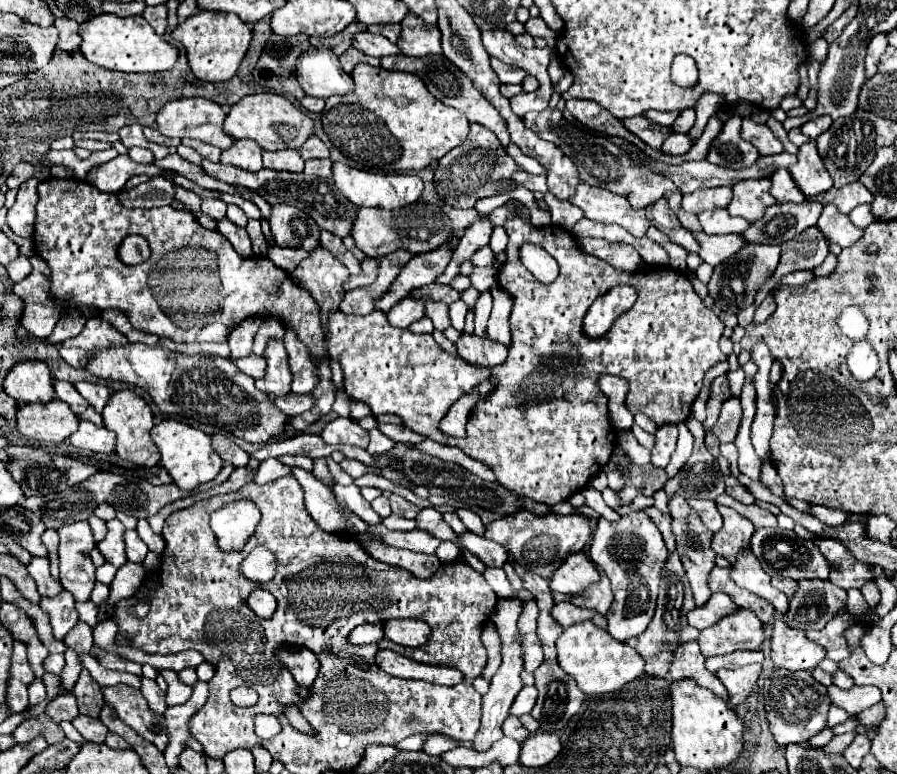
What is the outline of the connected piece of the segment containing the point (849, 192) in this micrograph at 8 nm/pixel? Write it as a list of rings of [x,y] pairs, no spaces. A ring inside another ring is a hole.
[[[854,181],[854,183],[848,183],[844,187],[832,187],[830,191],[824,191],[822,195],[816,195],[814,197],[816,201],[820,201],[822,205],[826,203],[834,203],[840,211],[846,211],[850,213],[856,205],[862,205],[862,203],[872,203],[872,193],[862,187],[862,181]]]

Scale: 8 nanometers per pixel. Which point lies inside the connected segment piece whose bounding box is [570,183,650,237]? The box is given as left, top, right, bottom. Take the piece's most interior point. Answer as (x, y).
(600, 205)

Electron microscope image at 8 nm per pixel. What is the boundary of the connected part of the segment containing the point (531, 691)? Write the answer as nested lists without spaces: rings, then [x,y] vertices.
[[[524,685],[524,687],[520,689],[520,693],[516,695],[516,699],[514,699],[514,705],[512,705],[510,713],[516,715],[516,717],[520,717],[520,715],[524,715],[524,713],[530,713],[532,707],[534,707],[534,703],[536,703],[536,697],[538,697],[536,687],[526,687],[526,685]]]

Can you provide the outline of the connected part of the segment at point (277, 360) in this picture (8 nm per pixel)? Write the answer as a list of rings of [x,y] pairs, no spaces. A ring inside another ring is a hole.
[[[270,341],[264,353],[268,361],[266,375],[256,381],[256,387],[270,397],[282,397],[290,393],[292,373],[288,369],[288,353],[282,341]]]

